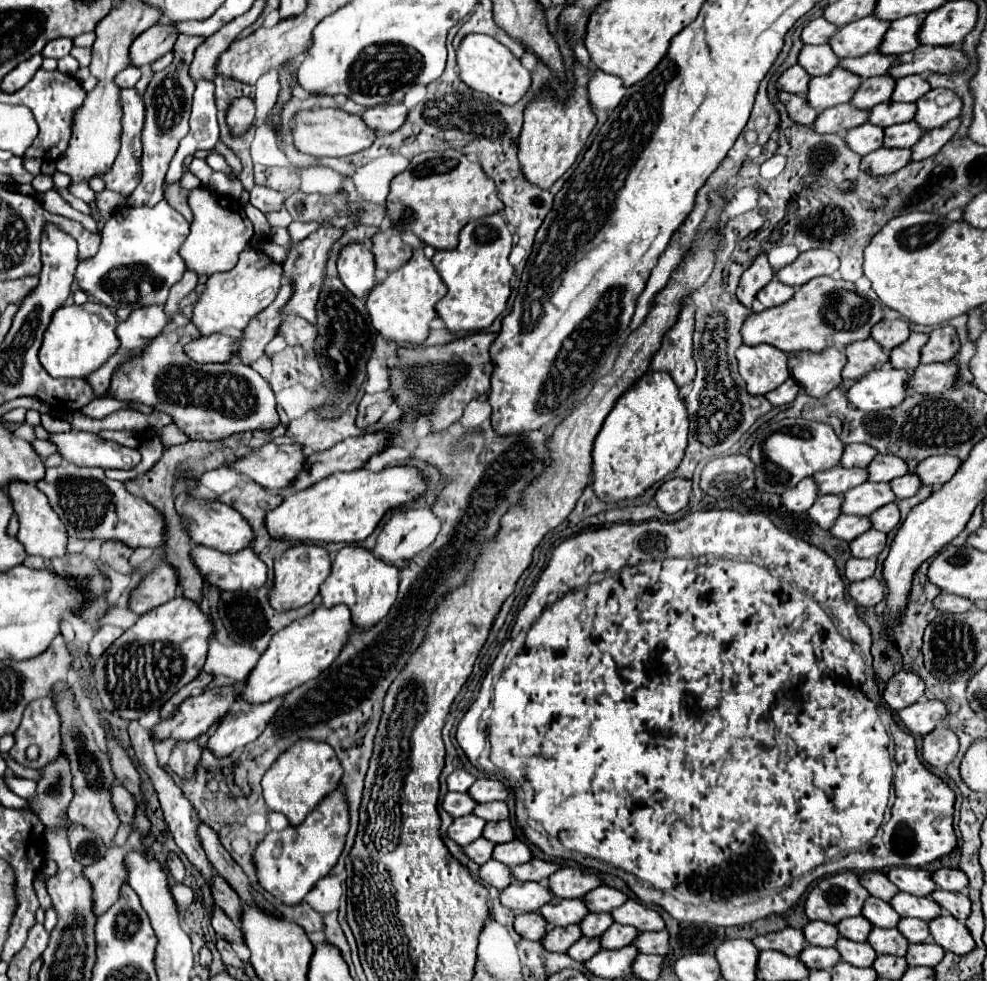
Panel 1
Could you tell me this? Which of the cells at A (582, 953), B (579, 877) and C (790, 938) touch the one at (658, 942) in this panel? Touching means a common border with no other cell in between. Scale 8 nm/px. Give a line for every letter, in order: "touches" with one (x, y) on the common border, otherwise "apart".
A: apart
B: apart
C: apart

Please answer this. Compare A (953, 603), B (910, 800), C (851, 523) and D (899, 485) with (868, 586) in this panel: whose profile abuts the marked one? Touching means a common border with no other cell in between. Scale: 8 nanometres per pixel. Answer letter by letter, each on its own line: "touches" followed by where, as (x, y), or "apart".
A: apart
B: touches (850, 598)
C: apart
D: apart

